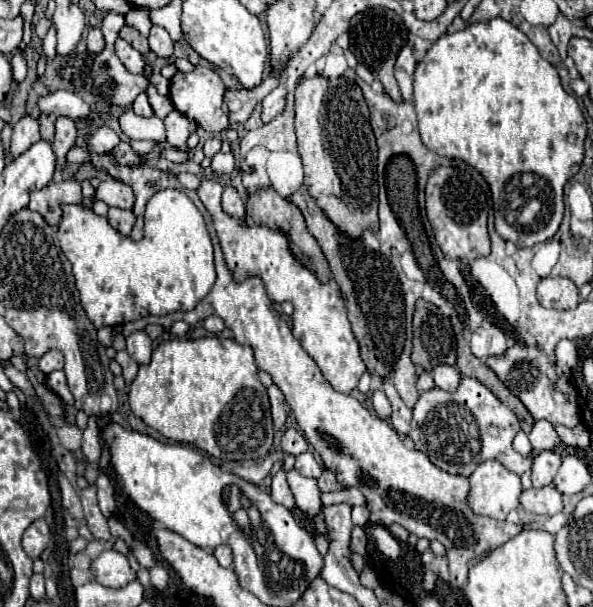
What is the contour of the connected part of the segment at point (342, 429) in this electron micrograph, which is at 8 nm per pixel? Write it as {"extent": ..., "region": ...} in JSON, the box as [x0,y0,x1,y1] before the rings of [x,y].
{"extent":[123,193,525,585],"region":[[[191,193],[191,201],[203,213],[211,241],[215,247],[215,269],[217,281],[209,295],[187,313],[167,313],[161,317],[149,315],[123,325],[123,335],[131,335],[145,329],[149,323],[161,325],[165,331],[177,321],[187,321],[189,325],[217,315],[225,321],[235,335],[237,343],[251,345],[255,351],[255,363],[261,371],[273,377],[273,383],[283,391],[297,425],[303,429],[307,441],[321,455],[325,469],[335,471],[337,481],[347,487],[357,487],[367,499],[373,525],[403,525],[409,533],[425,539],[437,539],[447,549],[451,585],[463,585],[467,581],[467,569],[475,565],[481,557],[487,557],[493,549],[501,547],[505,541],[513,539],[525,527],[517,523],[497,521],[485,515],[473,513],[469,509],[469,477],[451,475],[435,467],[425,453],[407,449],[393,427],[387,421],[371,415],[355,397],[335,391],[321,375],[315,361],[303,351],[301,343],[291,335],[289,325],[271,307],[267,289],[259,277],[249,277],[245,281],[233,279],[233,273],[225,265],[221,245],[217,241],[217,231],[213,227],[211,213],[203,207],[201,199]]]}

